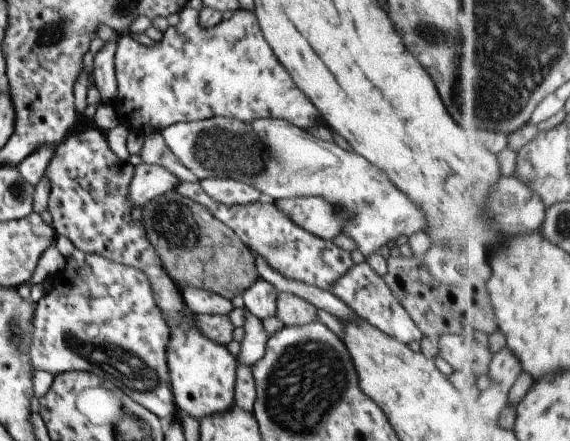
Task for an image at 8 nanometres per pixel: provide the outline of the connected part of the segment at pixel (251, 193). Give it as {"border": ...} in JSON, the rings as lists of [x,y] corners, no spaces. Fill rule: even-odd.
{"border":[[[204,178],[199,184],[210,199],[226,205],[251,204],[260,197],[255,187],[232,178]]]}

